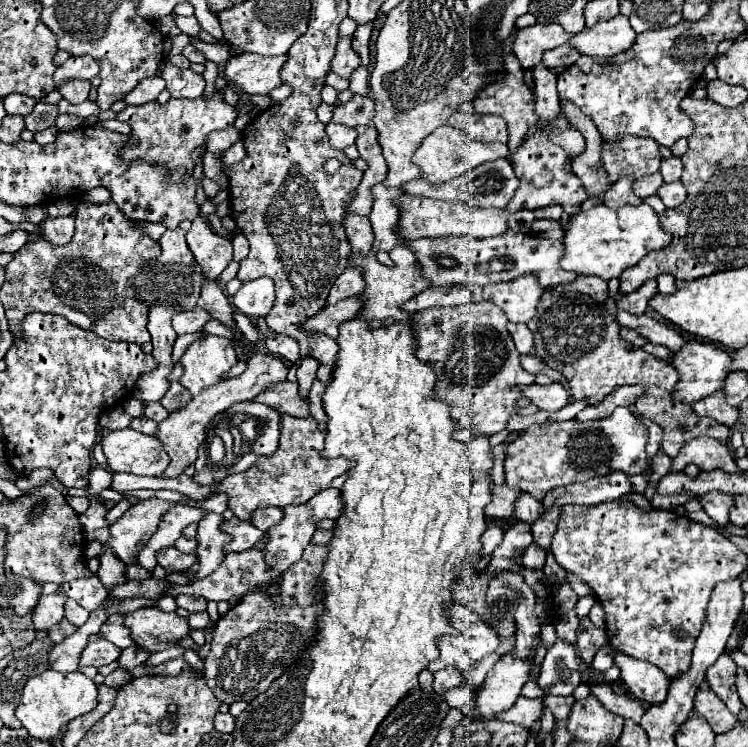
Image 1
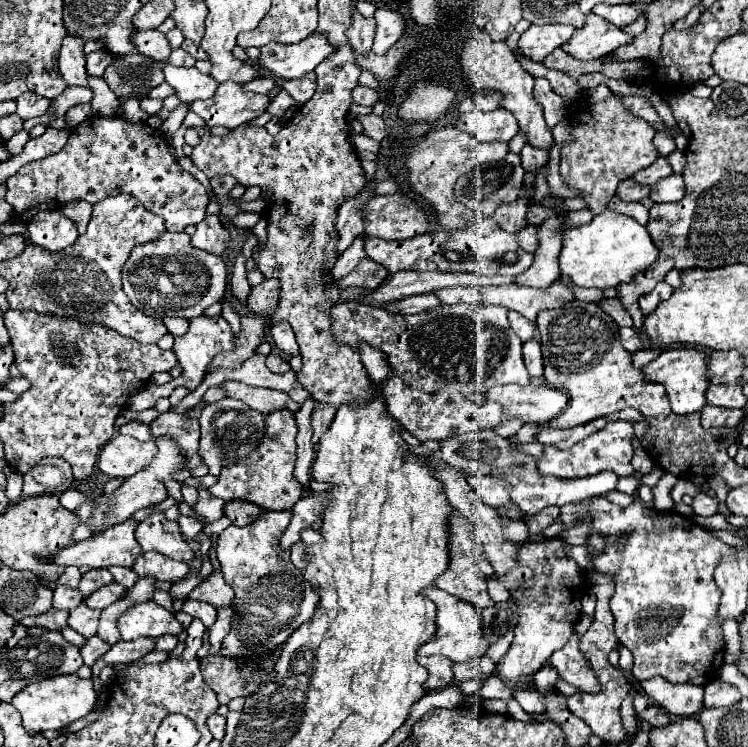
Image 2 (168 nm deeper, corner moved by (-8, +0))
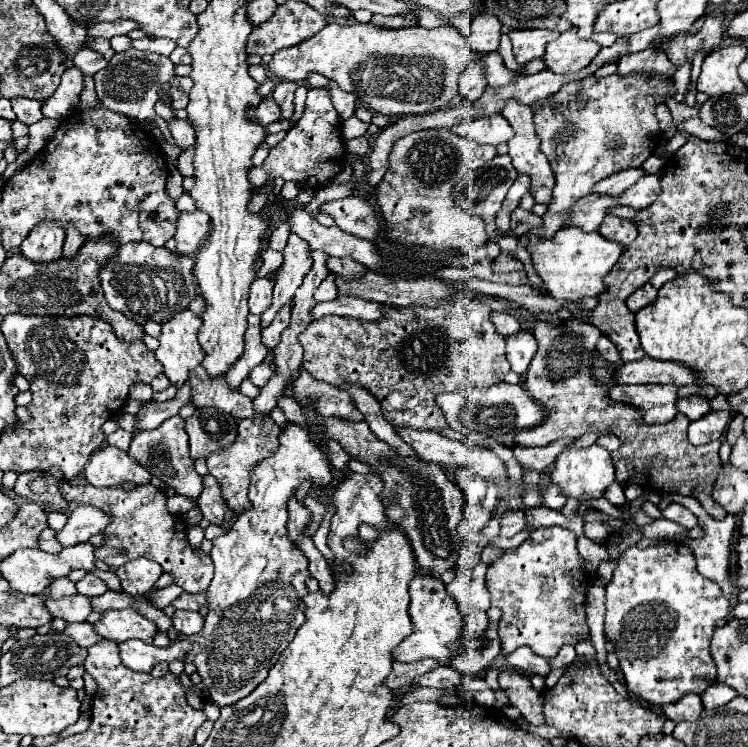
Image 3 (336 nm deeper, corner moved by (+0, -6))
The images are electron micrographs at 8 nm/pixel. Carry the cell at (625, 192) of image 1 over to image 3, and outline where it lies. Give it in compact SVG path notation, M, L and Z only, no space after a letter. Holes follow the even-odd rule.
M605 216L601 228L599 228L599 234L603 234L603 238L607 240L615 240L619 242L625 250L627 246L635 240L637 236L637 228L635 224L631 224L629 220L625 218L617 218L617 216Z

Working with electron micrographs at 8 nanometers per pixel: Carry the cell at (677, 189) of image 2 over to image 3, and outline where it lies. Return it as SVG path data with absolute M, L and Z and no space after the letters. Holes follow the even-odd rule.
M645 174L635 182L635 186L627 188L621 196L617 196L617 204L631 206L635 210L641 210L649 204L653 204L659 196L659 176L657 174Z

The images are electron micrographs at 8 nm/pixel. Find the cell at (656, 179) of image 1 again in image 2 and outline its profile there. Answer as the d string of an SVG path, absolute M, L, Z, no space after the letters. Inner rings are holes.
M629 178L623 184L619 184L617 196L621 196L621 200L641 200L641 198L649 196L649 186L635 184L635 180Z

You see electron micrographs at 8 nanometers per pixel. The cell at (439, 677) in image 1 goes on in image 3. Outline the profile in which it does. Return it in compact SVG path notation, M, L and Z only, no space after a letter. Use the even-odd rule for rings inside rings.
M423 658L419 662L411 662L411 664L401 664L395 662L391 668L391 674L387 676L387 680L383 682L387 688L391 690L409 690L411 688L411 680L415 676L421 676L433 668L437 668L439 662L435 662L433 658Z

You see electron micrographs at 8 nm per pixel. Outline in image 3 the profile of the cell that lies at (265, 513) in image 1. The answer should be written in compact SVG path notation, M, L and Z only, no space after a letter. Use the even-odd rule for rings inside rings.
M211 474L203 476L203 492L199 494L197 506L203 512L203 518L207 518L211 524L219 524L219 526L233 524L235 514L223 502L223 498L219 494L219 486L217 486L215 478L211 478Z

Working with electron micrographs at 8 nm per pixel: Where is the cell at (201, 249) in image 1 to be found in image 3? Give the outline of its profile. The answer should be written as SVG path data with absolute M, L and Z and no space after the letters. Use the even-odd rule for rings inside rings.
M195 210L195 212L179 212L177 218L177 232L175 232L175 242L177 250L183 256L193 256L199 246L207 240L207 232L211 228L211 222L207 214Z

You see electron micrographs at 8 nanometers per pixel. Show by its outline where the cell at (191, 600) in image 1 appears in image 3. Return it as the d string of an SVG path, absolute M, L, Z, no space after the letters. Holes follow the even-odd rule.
M177 610L173 616L173 628L177 630L177 634L191 636L203 628L203 616L199 612Z

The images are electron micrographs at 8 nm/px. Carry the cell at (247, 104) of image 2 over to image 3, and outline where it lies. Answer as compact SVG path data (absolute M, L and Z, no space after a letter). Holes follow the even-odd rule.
M271 96L269 98L263 98L263 102L257 108L251 108L249 114L253 118L257 118L263 126L269 126L269 124L281 120L281 108L277 106L277 102Z

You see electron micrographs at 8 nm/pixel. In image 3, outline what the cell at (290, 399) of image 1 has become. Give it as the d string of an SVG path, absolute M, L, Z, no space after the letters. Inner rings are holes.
M201 366L191 370L187 382L191 386L191 404L195 408L205 408L205 406L221 408L239 420L257 416L251 398L243 396L241 392L229 390L225 378L209 378Z

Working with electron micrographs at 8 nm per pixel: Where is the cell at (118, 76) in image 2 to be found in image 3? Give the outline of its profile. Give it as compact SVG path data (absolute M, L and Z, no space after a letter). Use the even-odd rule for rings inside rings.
M127 48L125 52L115 54L109 60L109 64L103 70L99 70L93 78L95 78L97 96L99 96L99 100L103 102L105 108L109 108L113 112L119 112L123 116L135 118L139 122L154 120L162 131L165 140L170 144L175 144L167 123L153 110L157 100L159 100L157 98L157 90L165 82L169 82L171 76L173 76L173 62L167 56L161 56L161 54L155 54L155 52L141 52L141 50L135 50L135 48Z

